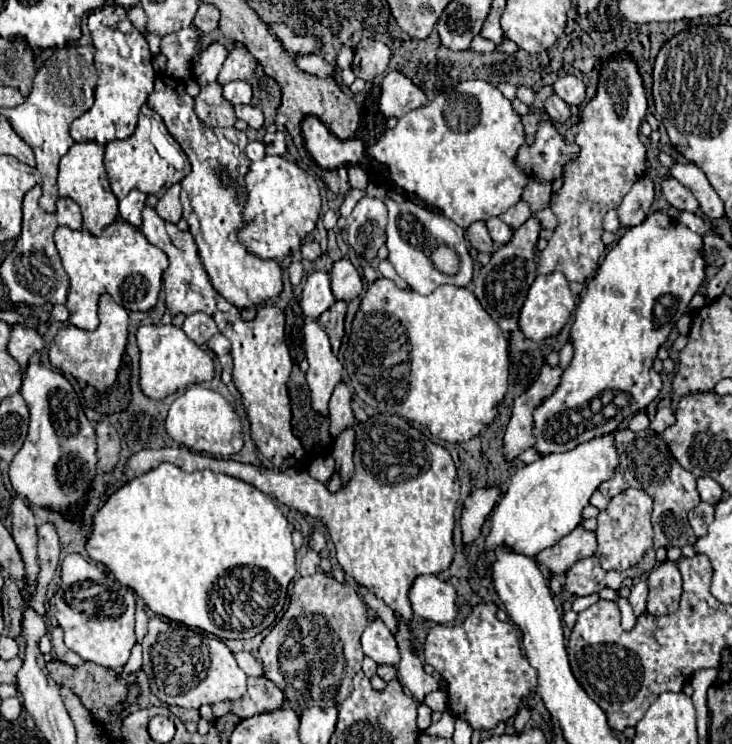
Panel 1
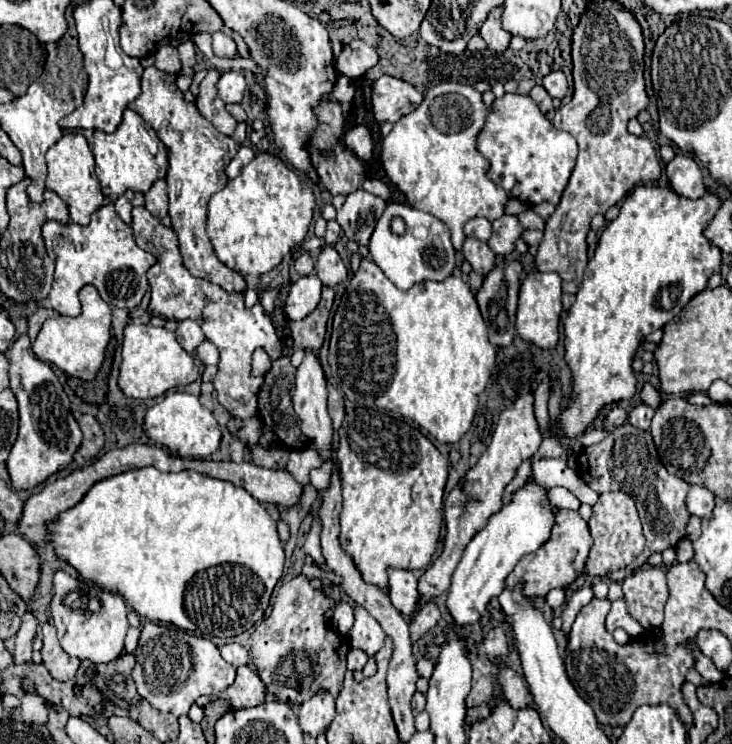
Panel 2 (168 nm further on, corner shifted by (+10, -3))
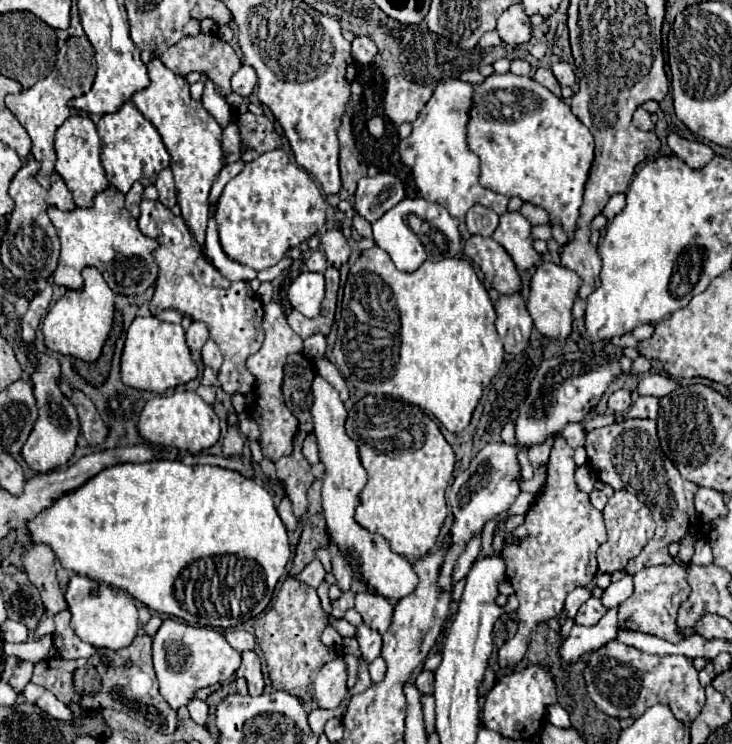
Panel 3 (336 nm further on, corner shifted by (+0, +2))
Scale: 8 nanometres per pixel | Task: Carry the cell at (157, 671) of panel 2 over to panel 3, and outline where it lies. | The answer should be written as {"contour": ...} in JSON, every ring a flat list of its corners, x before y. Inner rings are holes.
{"contour":[[166,618,154,636,154,670,160,682,160,694,174,710,186,706,192,692,228,680,238,666,240,652,236,652,214,628,188,626,174,618]]}

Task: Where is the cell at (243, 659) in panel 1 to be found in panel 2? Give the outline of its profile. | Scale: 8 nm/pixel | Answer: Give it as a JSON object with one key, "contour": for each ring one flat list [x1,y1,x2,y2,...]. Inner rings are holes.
{"contour":[[228,643,228,645,220,647,220,653,222,653,224,661,228,661,234,667,242,667,242,665,250,663,248,651,242,645,238,645,238,643]]}

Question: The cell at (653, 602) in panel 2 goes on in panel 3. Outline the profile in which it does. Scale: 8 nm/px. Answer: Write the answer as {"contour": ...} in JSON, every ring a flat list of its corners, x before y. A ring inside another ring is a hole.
{"contour":[[676,562,670,566,650,566,634,576,634,594,618,606,618,628,654,634,668,642,682,642,684,636,676,624,680,604,688,598,690,586,686,580,686,566]]}

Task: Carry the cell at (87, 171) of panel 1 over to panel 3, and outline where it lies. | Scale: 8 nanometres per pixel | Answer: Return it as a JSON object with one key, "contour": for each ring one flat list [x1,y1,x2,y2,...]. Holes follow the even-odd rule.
{"contour":[[76,114,66,118,66,122,56,130,56,138,54,138,54,148,56,148,56,172,64,178,66,186,70,188,70,192,74,194,74,202,80,208,90,208,92,206,92,198,108,188,108,180,104,174,104,168,100,164,100,152,102,152,102,144,100,144,100,136,98,130,94,126,94,122,90,120,90,116,86,114]]}

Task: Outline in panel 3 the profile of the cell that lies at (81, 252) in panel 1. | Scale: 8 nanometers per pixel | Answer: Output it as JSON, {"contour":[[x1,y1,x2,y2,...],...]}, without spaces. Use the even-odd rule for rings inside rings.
{"contour":[[108,186,106,190,96,194,90,208,74,208,74,210,64,212,64,210,58,210,56,206,50,206,48,216,50,216,52,224,56,226,56,232,60,236,60,246,62,246,58,268,52,274,52,278,58,286,78,290,80,288,80,272,86,266,96,266,98,270,104,270,104,278,114,280,114,292,124,294,124,296,142,294,148,286,152,286,156,282,158,266,154,262,152,252,154,252,154,248,158,248,158,242,140,232,140,228,136,224,136,218,132,218,128,214,128,210,124,208,124,194,120,190,116,190,114,186]]}

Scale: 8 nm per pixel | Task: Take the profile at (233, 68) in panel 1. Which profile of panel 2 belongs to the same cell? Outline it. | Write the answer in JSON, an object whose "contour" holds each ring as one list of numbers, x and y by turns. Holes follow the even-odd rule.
{"contour":[[223,32,212,33,212,46,214,54,218,57,238,57,235,41]]}

